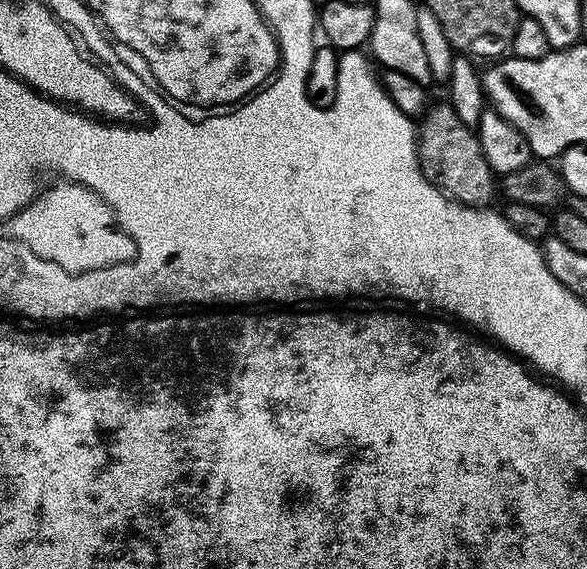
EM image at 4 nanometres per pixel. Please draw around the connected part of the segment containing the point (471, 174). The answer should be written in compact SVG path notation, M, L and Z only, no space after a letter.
M451 104L434 105L430 106L429 112L417 125L417 148L420 169L422 169L423 174L436 189L443 190L448 197L458 201L460 205L468 207L490 206L492 204L491 200L497 197L497 174L491 170L485 155L481 151L478 132L474 128L466 126L457 117L457 112L455 112Z

